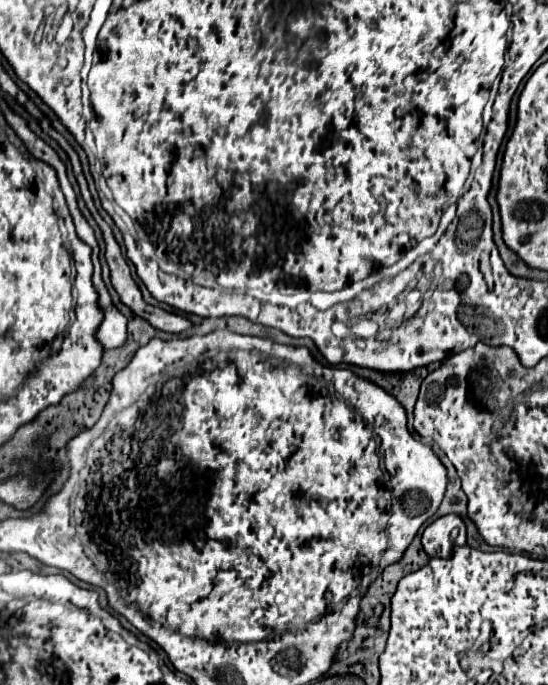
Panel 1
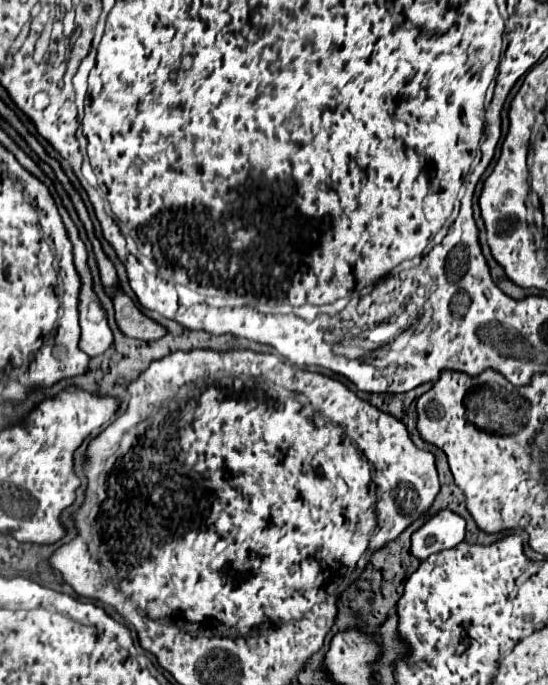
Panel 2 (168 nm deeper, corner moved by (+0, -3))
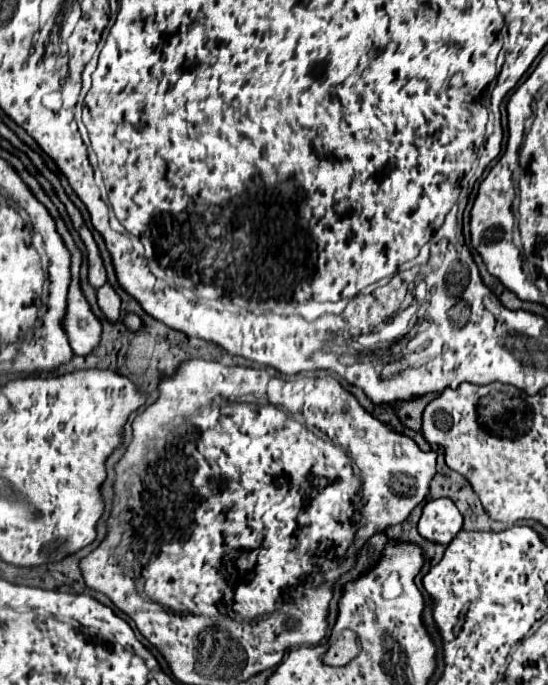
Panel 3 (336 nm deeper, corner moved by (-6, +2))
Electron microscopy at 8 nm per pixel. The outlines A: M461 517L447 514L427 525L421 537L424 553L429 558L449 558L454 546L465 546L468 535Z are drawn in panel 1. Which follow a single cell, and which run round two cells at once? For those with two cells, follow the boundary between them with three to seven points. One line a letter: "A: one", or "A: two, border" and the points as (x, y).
A: one

